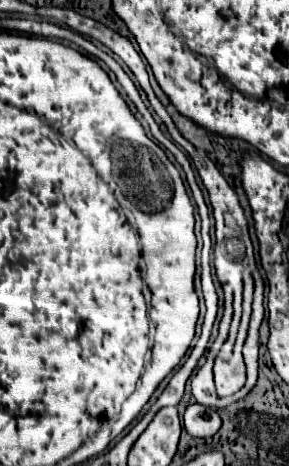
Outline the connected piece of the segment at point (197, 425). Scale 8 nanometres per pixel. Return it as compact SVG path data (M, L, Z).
M190 404L184 412L184 428L190 436L208 438L214 436L220 428L220 416L214 408L202 404Z

